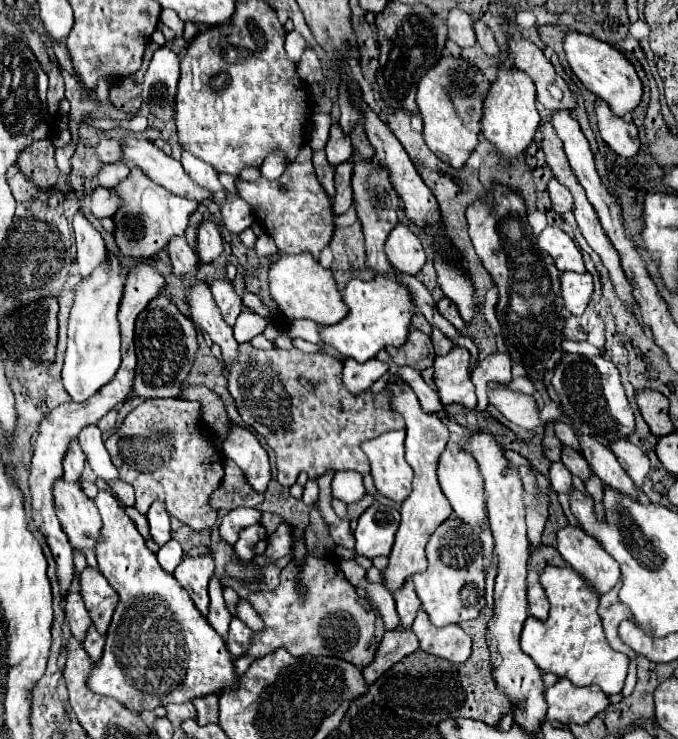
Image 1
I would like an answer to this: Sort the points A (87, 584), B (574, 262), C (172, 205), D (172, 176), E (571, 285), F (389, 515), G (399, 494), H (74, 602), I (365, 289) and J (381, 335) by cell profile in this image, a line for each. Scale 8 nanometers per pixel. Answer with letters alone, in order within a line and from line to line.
A
B
C
D
E
F
G
H
I J

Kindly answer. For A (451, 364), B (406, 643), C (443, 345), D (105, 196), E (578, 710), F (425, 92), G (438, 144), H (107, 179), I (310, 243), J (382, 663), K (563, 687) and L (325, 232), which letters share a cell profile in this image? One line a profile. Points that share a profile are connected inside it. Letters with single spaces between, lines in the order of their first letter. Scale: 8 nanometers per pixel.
A
B J
C
D
E K
F G
H
I L

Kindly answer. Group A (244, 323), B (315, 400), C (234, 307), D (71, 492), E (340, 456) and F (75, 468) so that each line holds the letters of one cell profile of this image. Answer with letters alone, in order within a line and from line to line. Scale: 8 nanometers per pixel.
A
B E
C
D
F

